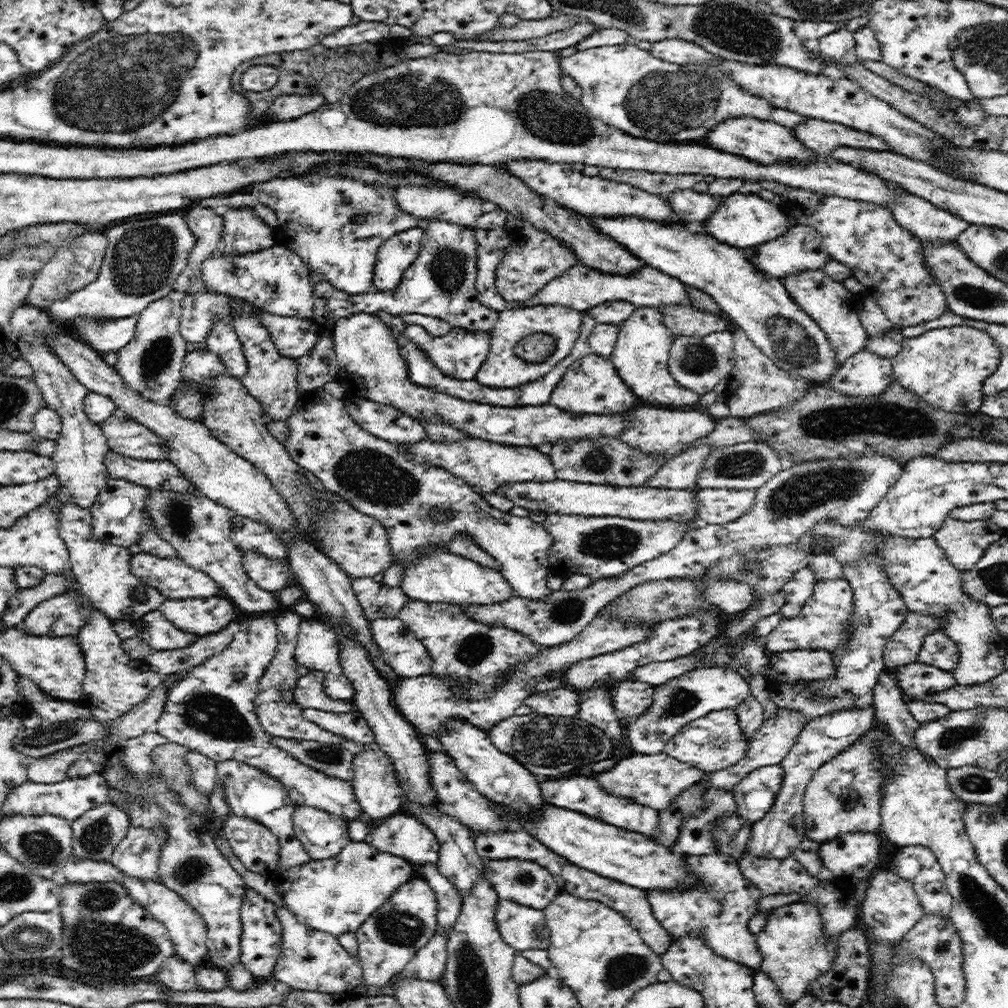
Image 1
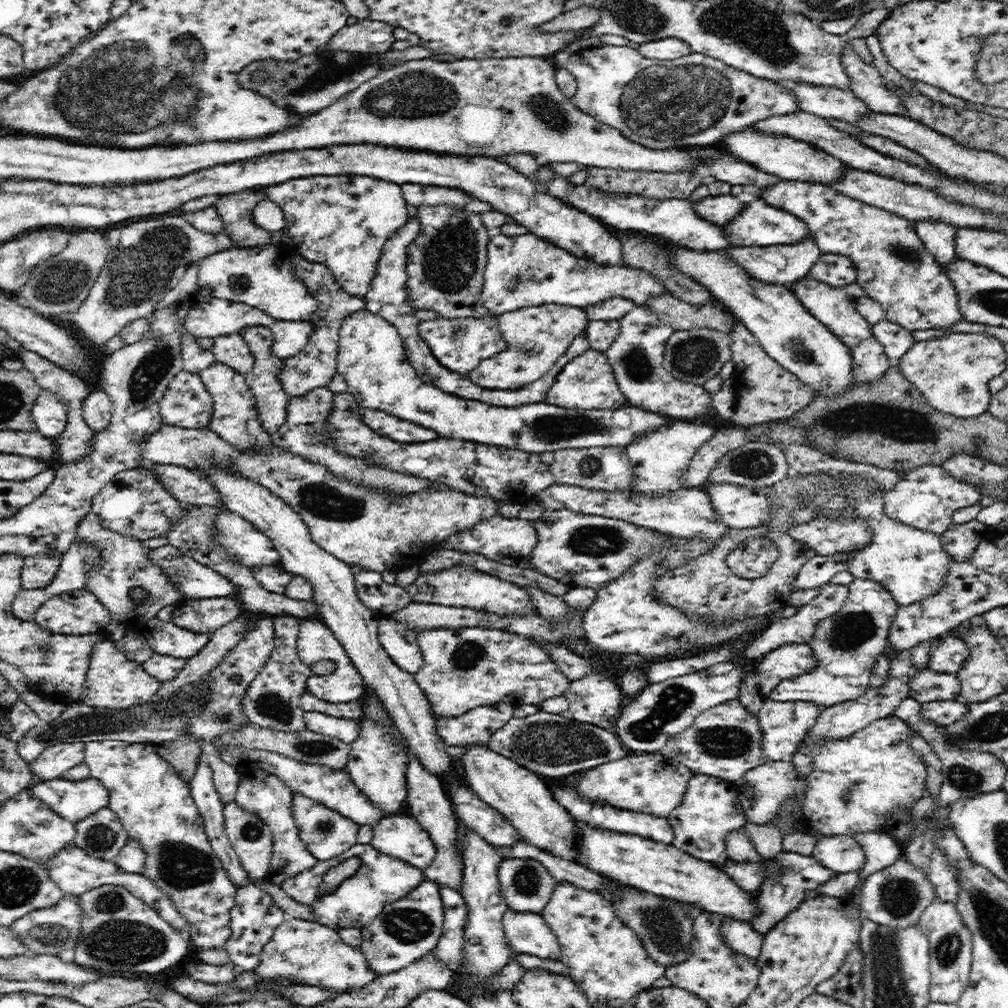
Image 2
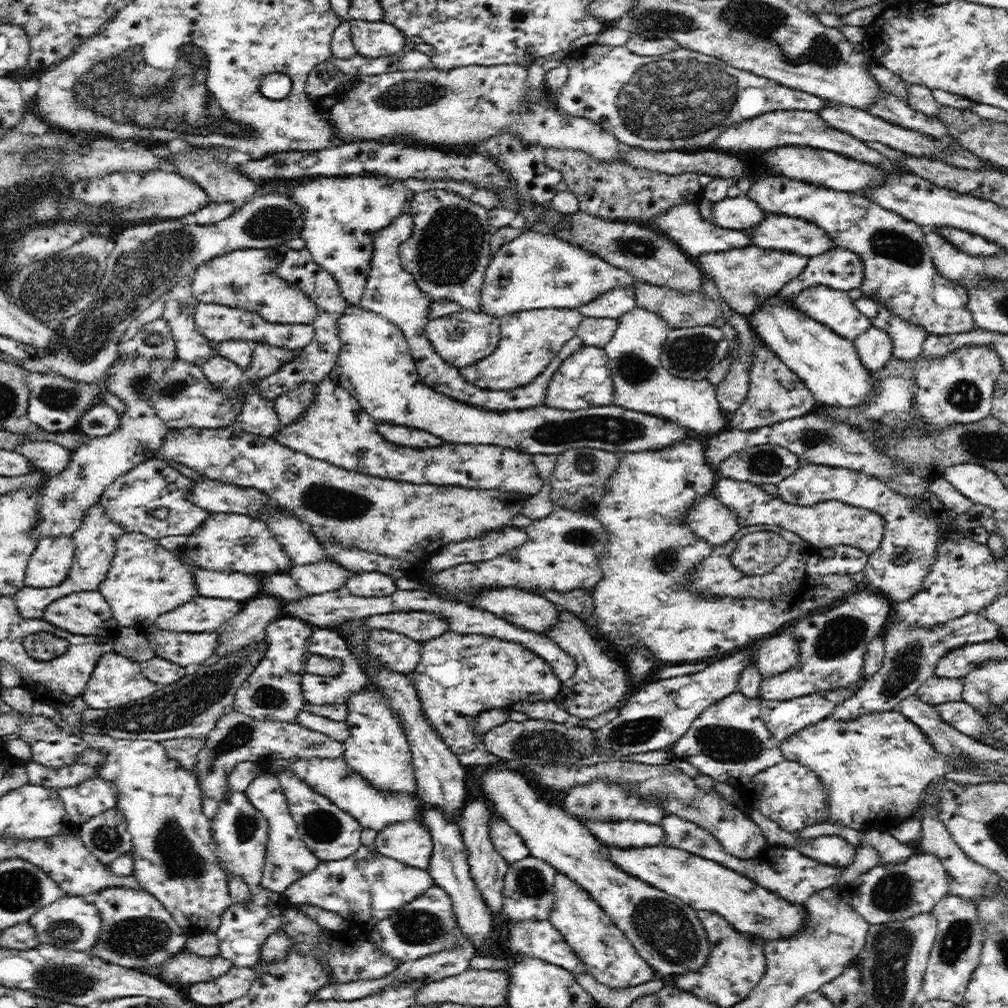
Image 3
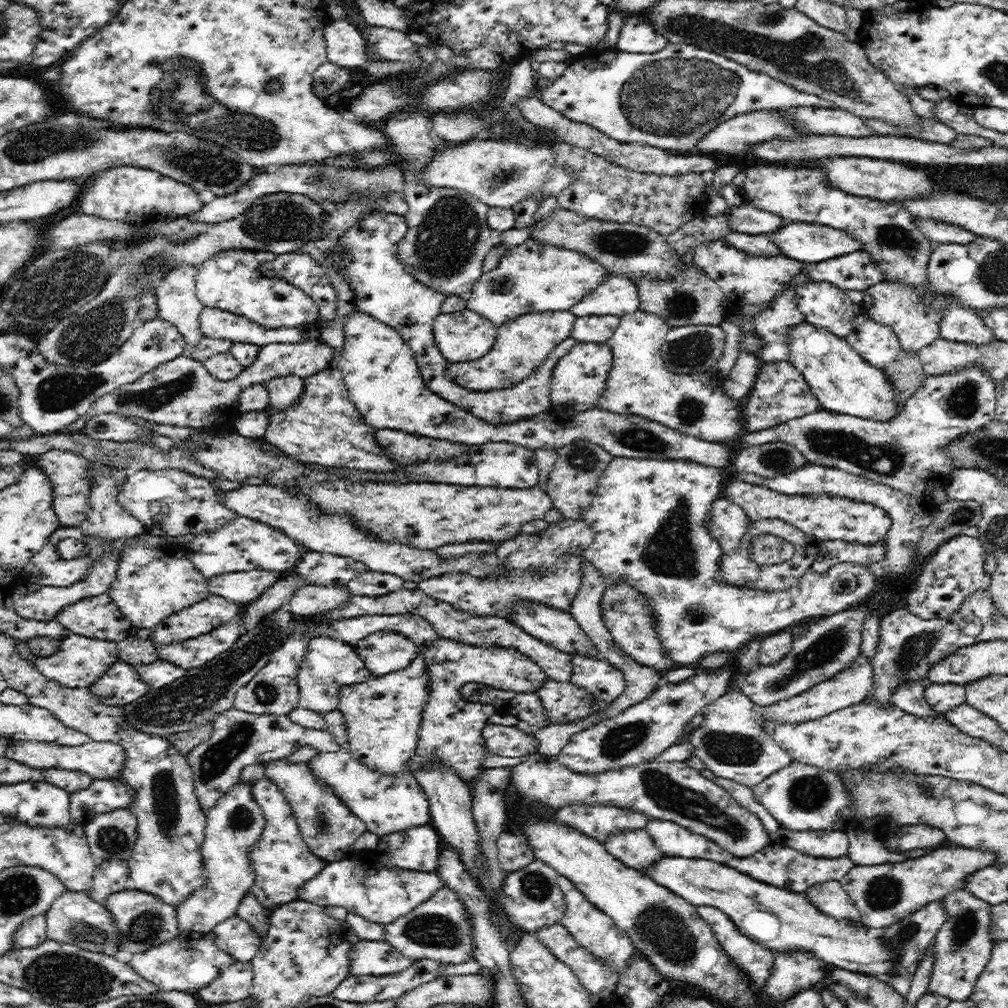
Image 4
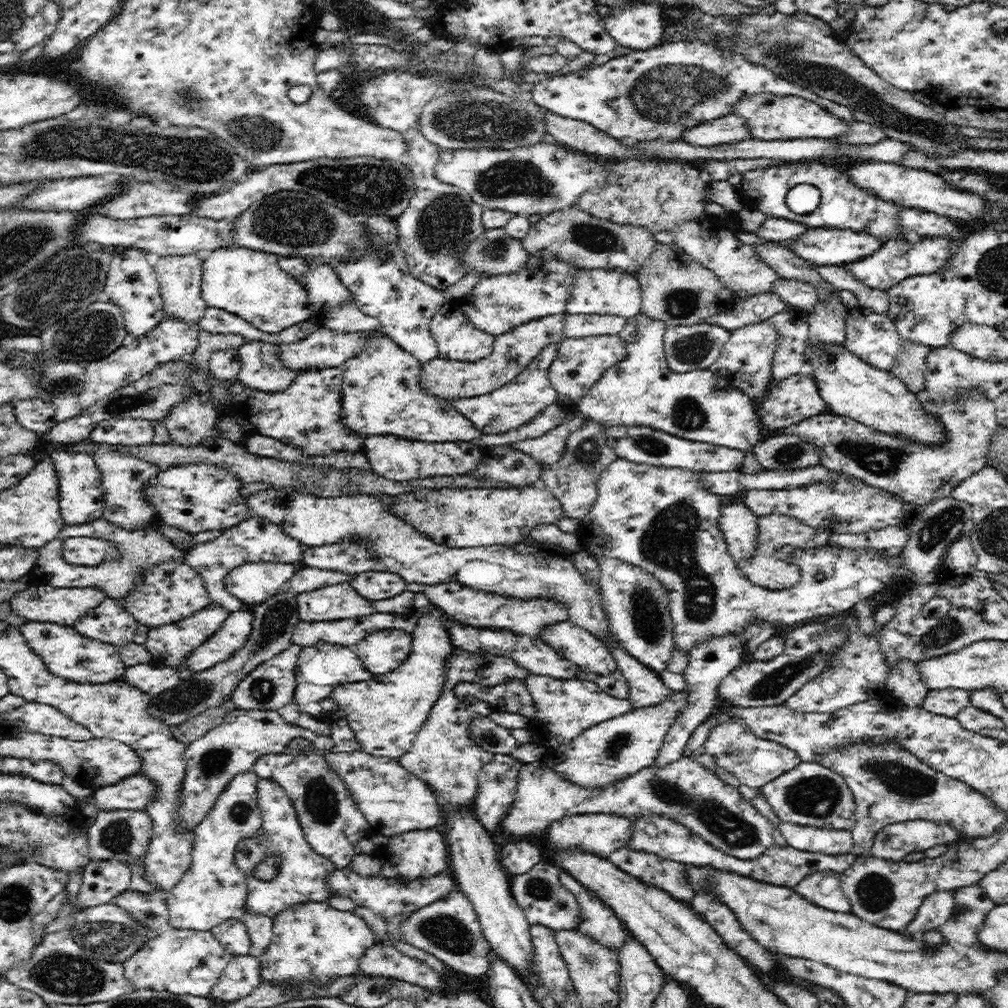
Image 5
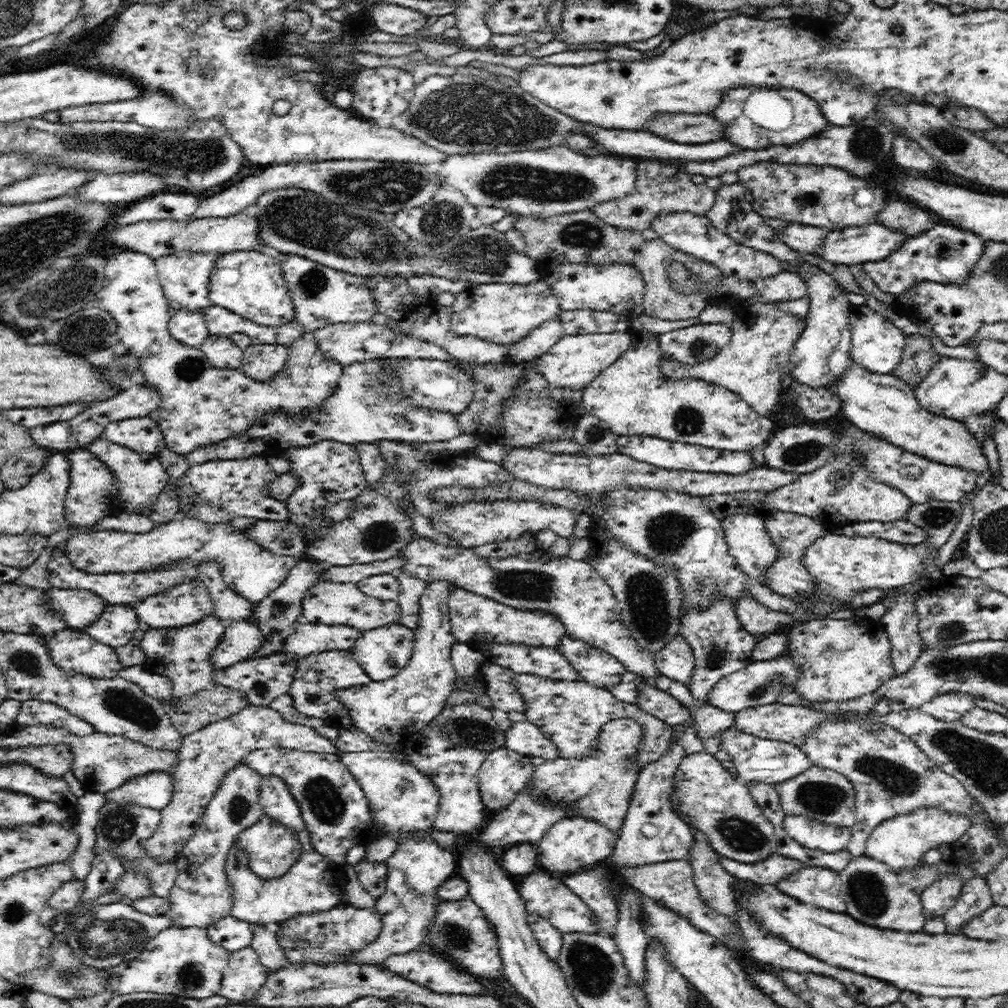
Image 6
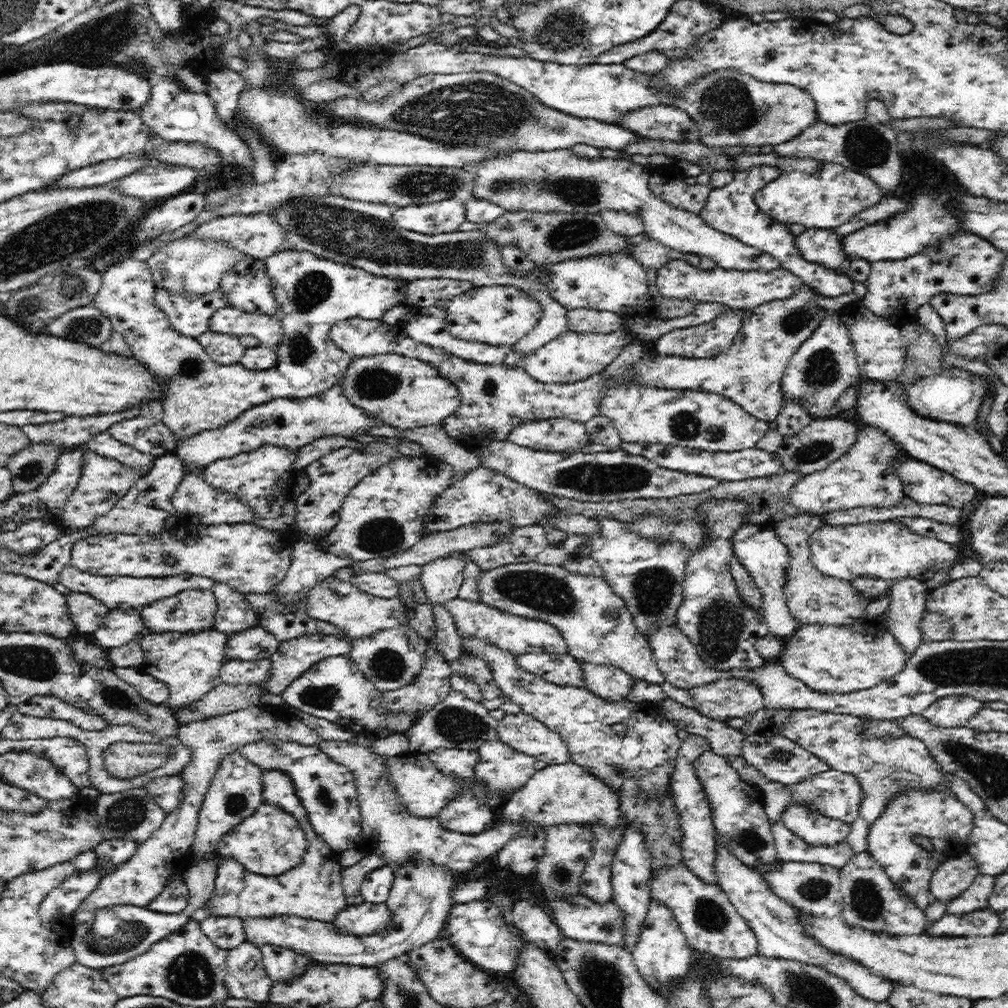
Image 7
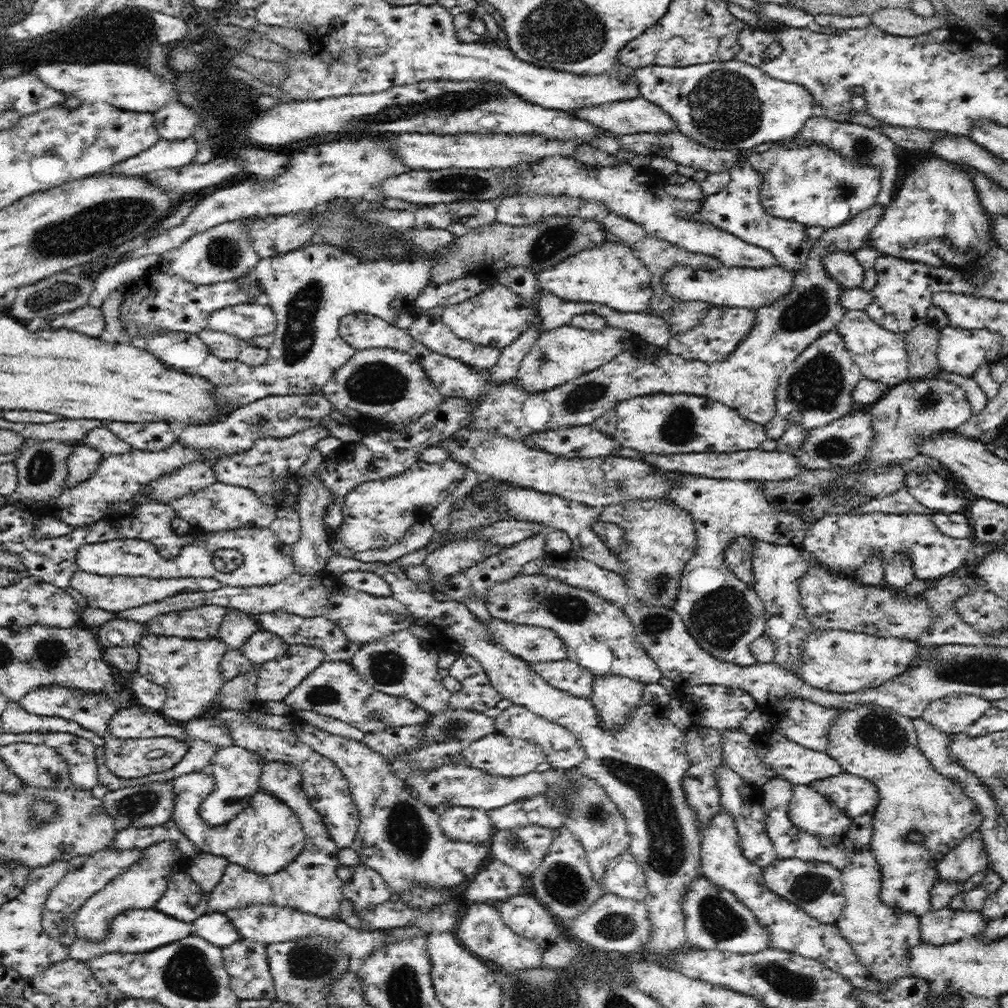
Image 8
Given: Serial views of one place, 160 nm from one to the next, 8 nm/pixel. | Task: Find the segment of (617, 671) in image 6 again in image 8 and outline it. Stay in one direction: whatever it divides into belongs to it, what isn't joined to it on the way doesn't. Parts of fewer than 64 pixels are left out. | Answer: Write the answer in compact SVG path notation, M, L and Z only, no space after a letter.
M596 677L591 701L598 715L598 725L613 733L624 730L632 715L647 705L645 688L644 683L628 678Z

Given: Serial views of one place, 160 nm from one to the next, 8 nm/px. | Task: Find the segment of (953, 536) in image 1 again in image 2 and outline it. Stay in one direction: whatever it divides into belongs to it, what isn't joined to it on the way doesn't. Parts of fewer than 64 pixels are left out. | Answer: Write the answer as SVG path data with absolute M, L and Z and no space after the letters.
M976 519L960 524L952 522L941 535L942 547L949 556L968 559L983 541L982 532L986 528Z

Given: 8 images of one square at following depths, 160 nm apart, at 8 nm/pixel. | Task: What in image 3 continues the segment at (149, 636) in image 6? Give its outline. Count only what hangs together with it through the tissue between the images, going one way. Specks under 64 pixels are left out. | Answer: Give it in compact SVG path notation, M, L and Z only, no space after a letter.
M198 596L157 618L156 629L177 633L205 633L224 626L227 620L238 615L242 603L224 598Z

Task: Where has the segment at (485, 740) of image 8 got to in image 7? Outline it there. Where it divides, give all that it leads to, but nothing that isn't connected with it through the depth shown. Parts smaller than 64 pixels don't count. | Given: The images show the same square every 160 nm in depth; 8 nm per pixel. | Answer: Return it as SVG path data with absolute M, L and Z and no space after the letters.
M499 738L482 742L476 751L478 759L476 760L474 775L483 780L488 788L495 788L500 792L511 794L521 789L535 773L534 762L536 762L536 758L508 746Z

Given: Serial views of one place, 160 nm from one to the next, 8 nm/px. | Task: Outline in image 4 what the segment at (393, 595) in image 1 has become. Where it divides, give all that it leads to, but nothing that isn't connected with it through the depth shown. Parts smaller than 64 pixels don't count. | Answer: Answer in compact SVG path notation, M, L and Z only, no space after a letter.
M368 570L349 582L350 591L354 596L376 598L398 590L402 590L405 580L396 574L385 574Z

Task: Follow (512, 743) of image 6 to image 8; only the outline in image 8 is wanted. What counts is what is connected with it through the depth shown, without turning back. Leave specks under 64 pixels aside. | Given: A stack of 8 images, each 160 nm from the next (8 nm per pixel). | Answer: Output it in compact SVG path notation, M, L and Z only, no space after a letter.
M514 703L505 708L496 718L495 725L497 731L510 736L519 736L520 738L531 738L538 744L541 744L546 751L547 762L554 768L574 768L578 767L586 758L585 748L579 741L577 734L567 726L562 726L558 722L552 722L544 716L540 716L526 708L523 704Z

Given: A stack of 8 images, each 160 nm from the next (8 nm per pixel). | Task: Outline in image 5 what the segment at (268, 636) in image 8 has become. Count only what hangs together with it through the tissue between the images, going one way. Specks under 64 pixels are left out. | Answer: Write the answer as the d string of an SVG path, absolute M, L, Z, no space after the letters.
M251 610L229 614L220 630L207 640L191 657L188 667L192 673L212 670L214 666L224 664L238 650L243 649L253 631L253 614Z

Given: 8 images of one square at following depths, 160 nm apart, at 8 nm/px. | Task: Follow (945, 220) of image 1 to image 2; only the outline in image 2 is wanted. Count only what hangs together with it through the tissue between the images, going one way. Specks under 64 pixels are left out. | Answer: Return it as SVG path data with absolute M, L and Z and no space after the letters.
M924 221L916 225L919 237L927 251L936 257L936 262L947 267L960 260L954 244L955 226L936 221Z

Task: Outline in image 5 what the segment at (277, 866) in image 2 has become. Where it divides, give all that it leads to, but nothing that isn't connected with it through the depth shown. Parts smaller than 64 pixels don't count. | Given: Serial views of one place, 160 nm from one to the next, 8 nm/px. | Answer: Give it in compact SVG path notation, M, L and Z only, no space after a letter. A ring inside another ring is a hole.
M260 779L257 784L257 803L262 812L263 829L265 837L260 841L256 837L250 840L242 840L235 846L234 864L242 871L246 883L246 896L244 896L244 908L242 916L264 915L275 919L283 910L291 909L296 905L309 902L328 903L328 899L334 894L331 889L331 878L337 871L337 866L325 856L312 850L310 843L305 839L305 834L299 819L297 818L294 801L279 782L272 779ZM268 848L273 848L281 858L280 874L268 882L260 880L253 875L253 868L258 864L260 858L266 854Z

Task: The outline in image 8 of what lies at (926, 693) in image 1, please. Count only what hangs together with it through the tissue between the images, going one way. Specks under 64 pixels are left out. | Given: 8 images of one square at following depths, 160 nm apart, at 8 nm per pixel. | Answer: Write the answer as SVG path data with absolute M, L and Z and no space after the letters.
M962 692L930 701L921 716L940 730L958 736L990 707L992 707L992 700L989 698Z

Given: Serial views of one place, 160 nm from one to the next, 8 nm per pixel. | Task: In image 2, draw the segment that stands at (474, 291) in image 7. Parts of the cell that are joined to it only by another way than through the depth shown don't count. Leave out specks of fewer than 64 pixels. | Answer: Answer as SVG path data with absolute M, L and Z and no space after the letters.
M493 231L481 301L490 315L500 316L531 306L554 304L584 308L612 296L624 296L638 305L644 304L648 296L665 291L660 281L642 269L580 258L534 233L508 237Z

